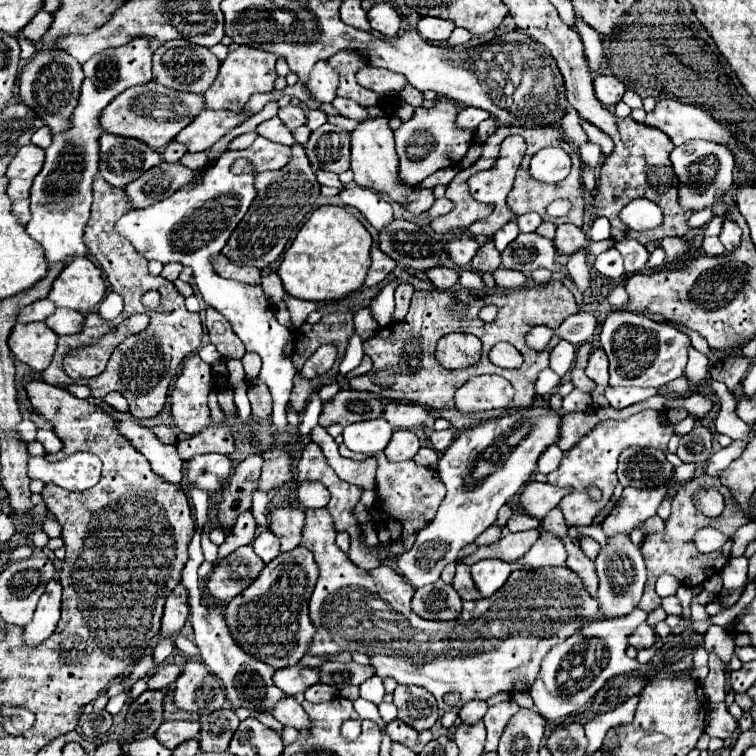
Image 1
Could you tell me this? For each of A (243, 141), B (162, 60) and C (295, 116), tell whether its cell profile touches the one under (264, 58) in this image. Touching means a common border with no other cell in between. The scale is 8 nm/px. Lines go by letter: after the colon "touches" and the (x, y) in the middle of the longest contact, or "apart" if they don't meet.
A: apart
B: touches (215, 79)
C: apart

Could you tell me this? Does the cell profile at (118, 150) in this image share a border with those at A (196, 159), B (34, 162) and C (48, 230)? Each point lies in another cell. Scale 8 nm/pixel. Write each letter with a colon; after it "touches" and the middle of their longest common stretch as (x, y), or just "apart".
A: apart
B: apart
C: touches (99, 152)

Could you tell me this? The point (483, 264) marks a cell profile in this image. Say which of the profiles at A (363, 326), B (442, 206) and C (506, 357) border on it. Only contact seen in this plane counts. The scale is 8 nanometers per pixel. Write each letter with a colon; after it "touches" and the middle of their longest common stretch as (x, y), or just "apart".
A: apart
B: apart
C: apart

